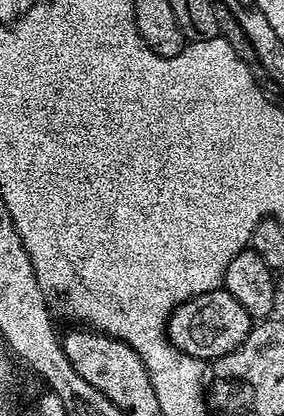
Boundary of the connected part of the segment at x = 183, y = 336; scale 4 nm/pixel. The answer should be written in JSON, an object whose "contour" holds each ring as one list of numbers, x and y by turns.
{"contour":[[223,288,186,300,168,317,168,338,181,350,195,358,215,360,234,352,252,331,254,319,230,292]]}

